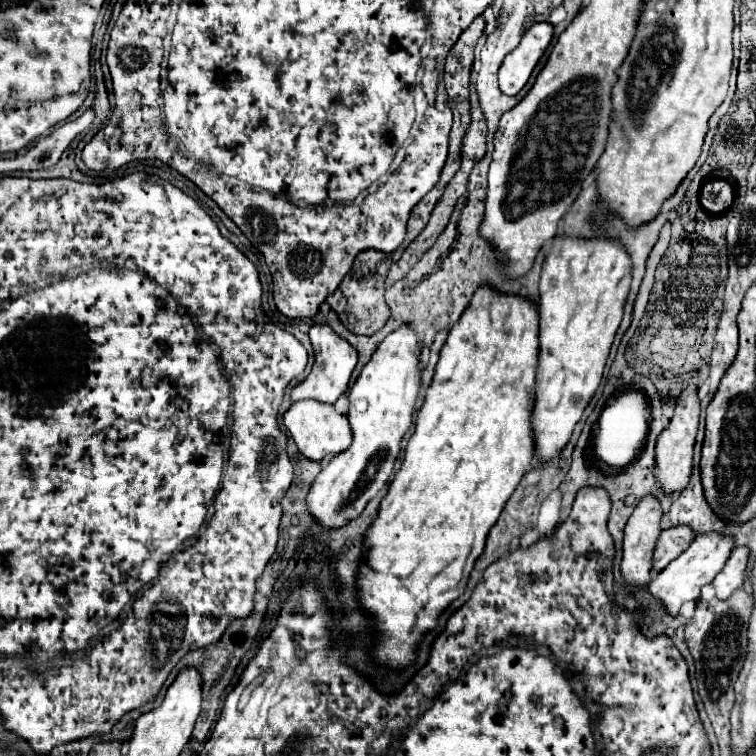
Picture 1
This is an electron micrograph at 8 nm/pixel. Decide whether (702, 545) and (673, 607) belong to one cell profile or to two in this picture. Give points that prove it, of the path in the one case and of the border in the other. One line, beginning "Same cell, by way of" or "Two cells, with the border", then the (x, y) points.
Same cell, by way of (692, 566)

